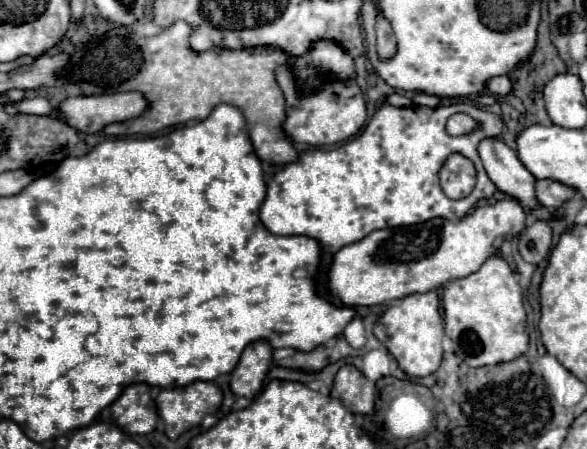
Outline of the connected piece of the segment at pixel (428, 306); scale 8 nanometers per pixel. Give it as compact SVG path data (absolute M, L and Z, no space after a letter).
M427 291L393 301L375 323L373 333L409 377L431 375L441 365L443 357L443 319L439 313L439 295L435 291Z

